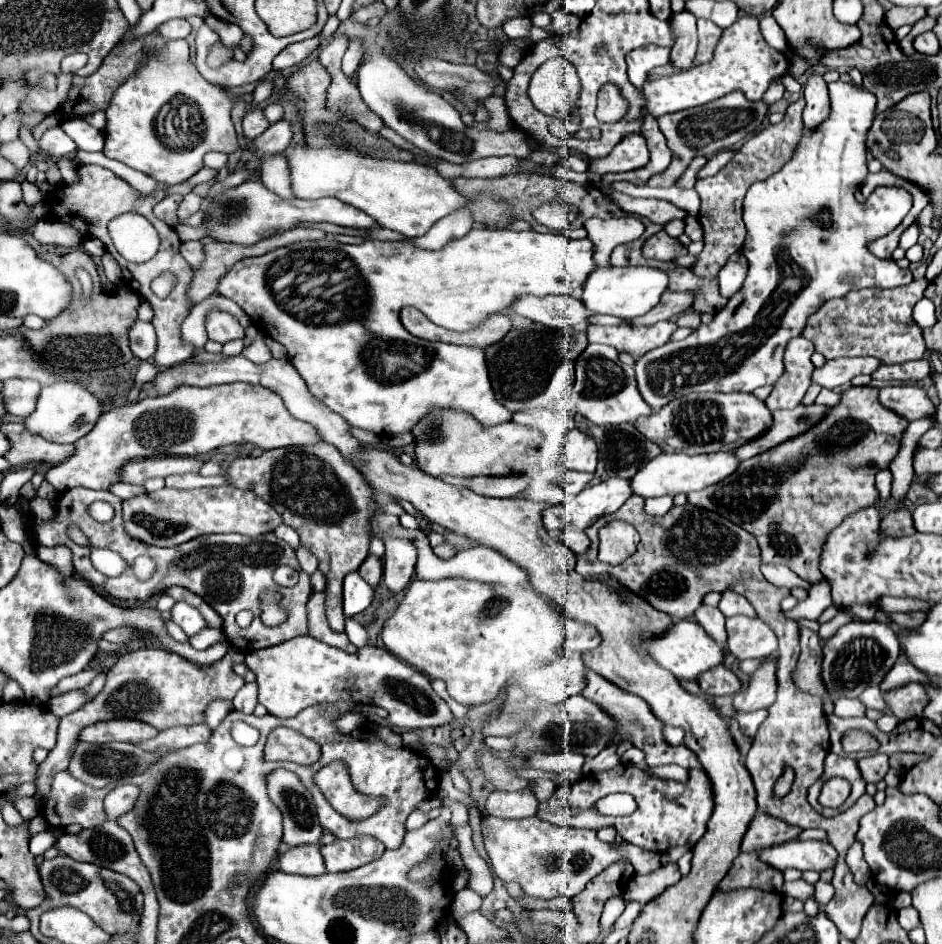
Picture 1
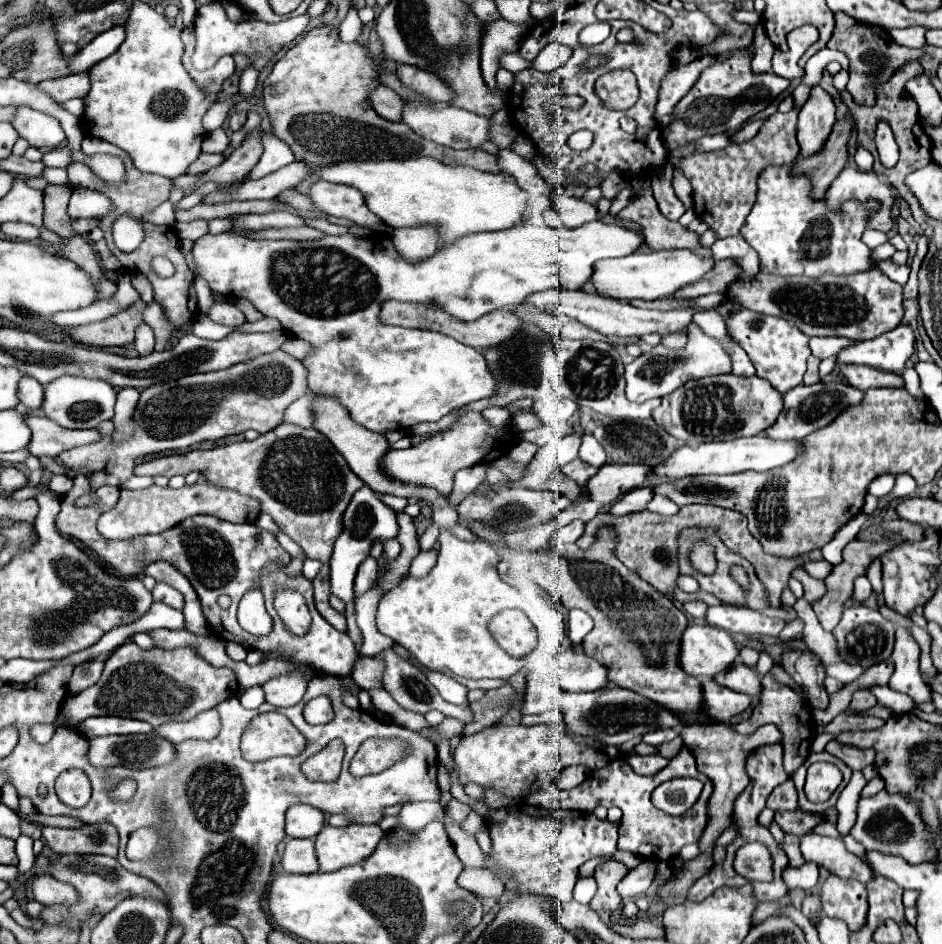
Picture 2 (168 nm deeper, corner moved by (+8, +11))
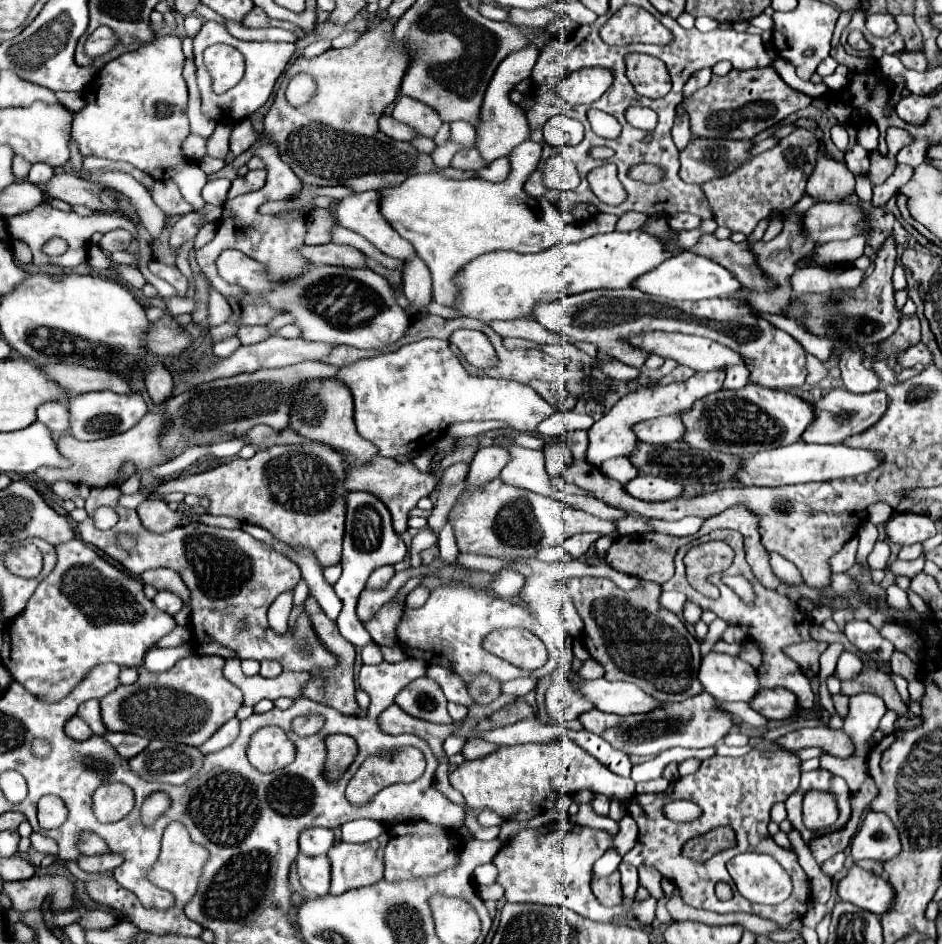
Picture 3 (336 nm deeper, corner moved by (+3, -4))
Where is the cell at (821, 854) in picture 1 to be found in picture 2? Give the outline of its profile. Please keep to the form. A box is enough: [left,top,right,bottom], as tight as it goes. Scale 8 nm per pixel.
[800,834,874,884]

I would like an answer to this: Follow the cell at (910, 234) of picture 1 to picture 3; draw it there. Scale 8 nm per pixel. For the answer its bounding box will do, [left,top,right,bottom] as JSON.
[893,263,907,291]

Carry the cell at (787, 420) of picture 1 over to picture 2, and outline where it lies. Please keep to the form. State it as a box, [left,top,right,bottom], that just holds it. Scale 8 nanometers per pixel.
[764,382,864,440]

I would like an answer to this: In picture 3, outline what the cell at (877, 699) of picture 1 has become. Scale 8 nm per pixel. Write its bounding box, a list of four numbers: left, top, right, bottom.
[833,651,865,681]

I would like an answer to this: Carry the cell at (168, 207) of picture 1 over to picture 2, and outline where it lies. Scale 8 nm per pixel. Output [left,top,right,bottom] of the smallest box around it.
[204,136,262,186]

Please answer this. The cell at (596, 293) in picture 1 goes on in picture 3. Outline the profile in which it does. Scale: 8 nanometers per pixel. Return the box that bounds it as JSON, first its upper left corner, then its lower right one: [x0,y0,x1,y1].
[633,253,741,301]

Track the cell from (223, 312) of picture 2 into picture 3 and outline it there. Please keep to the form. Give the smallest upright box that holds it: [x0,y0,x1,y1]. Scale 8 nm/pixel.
[237,327,269,345]

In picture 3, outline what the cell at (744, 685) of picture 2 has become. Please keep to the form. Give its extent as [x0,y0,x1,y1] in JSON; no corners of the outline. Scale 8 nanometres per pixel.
[749,689,797,719]

